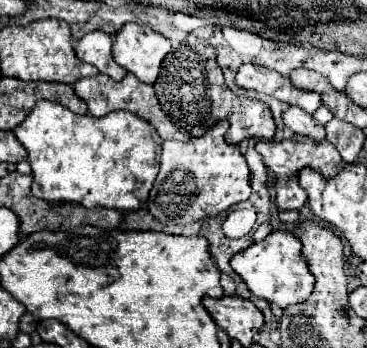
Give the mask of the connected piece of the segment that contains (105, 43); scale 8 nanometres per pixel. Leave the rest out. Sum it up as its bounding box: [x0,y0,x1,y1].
[75,30,127,80]

